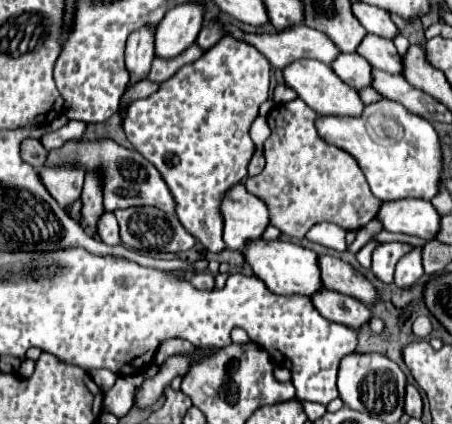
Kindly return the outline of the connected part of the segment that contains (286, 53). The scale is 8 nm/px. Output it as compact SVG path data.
M227 25L227 31L253 43L253 47L257 47L269 59L269 63L279 69L285 69L299 59L317 59L325 65L331 65L341 55L325 33L307 25L285 29L285 33L275 35L245 35L231 25Z

